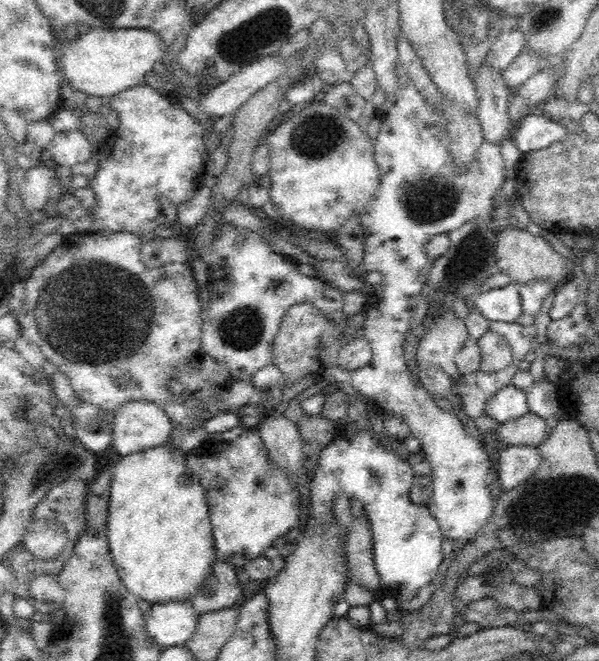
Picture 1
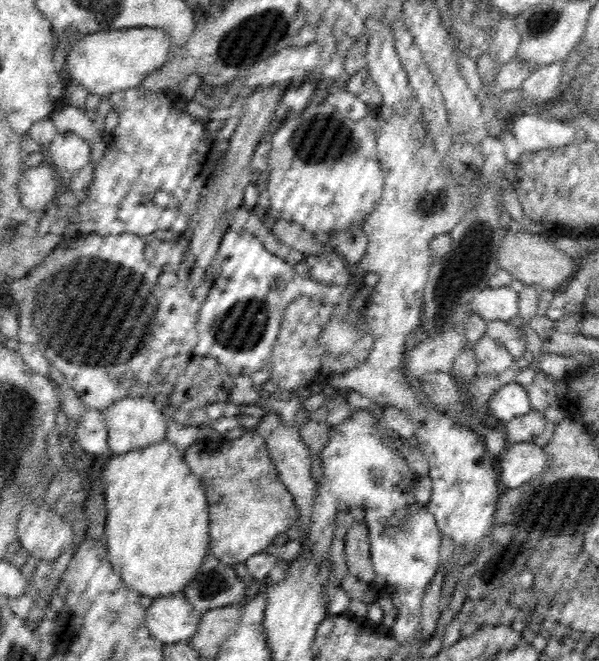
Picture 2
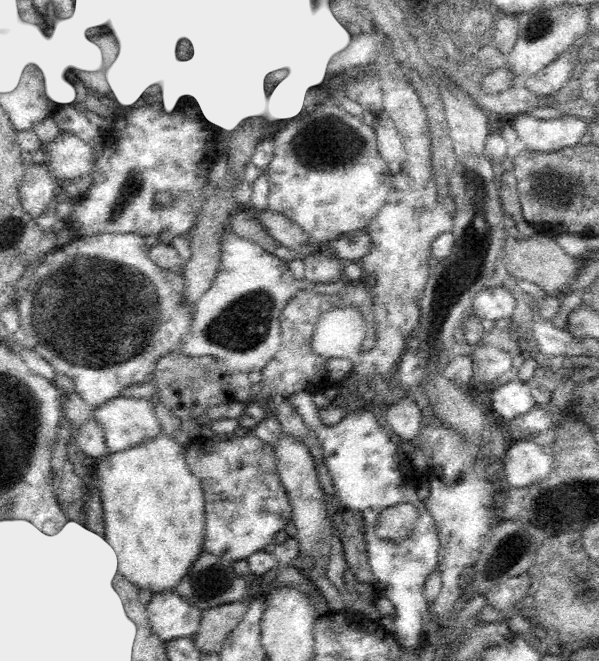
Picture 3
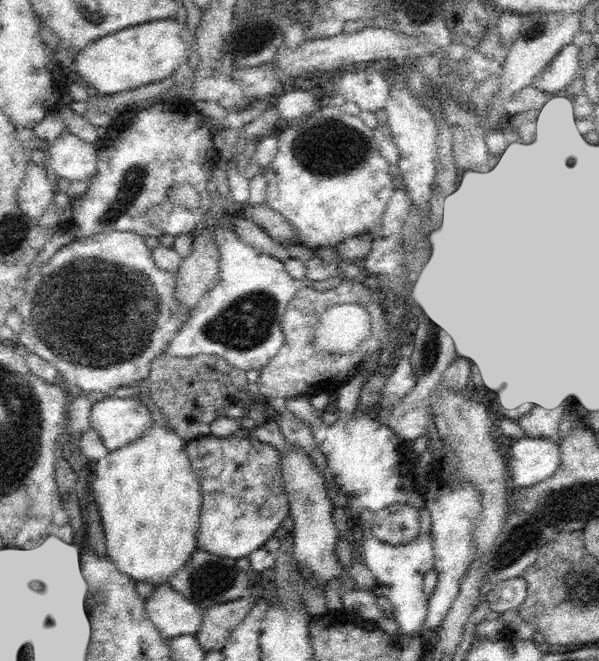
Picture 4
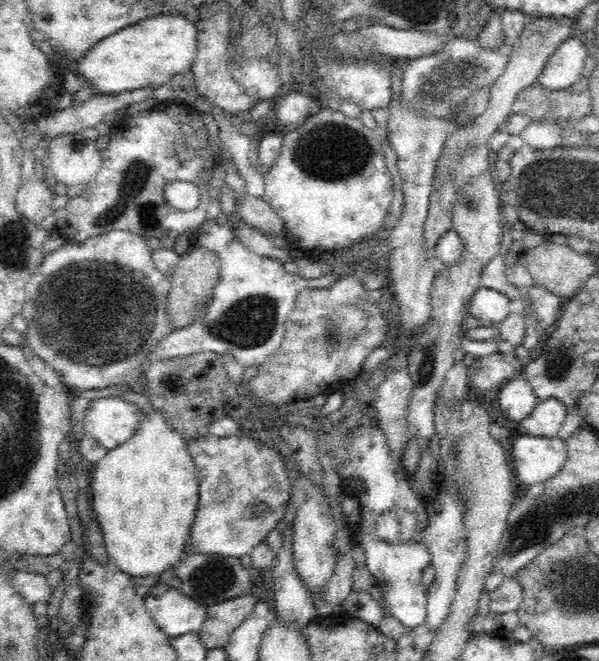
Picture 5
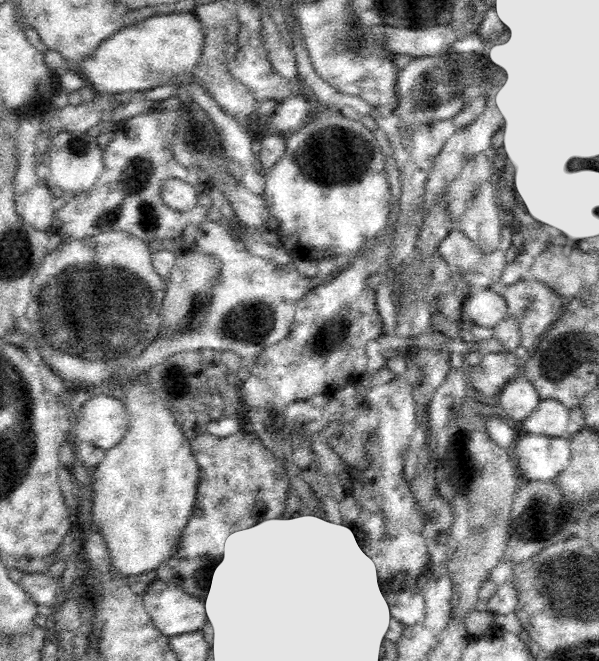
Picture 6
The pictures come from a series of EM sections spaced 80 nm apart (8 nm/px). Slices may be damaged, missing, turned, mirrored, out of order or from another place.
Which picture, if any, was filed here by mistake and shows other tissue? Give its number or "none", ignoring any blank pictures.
none

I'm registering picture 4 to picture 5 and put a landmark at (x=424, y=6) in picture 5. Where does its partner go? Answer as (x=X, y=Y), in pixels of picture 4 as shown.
(x=424, y=6)

